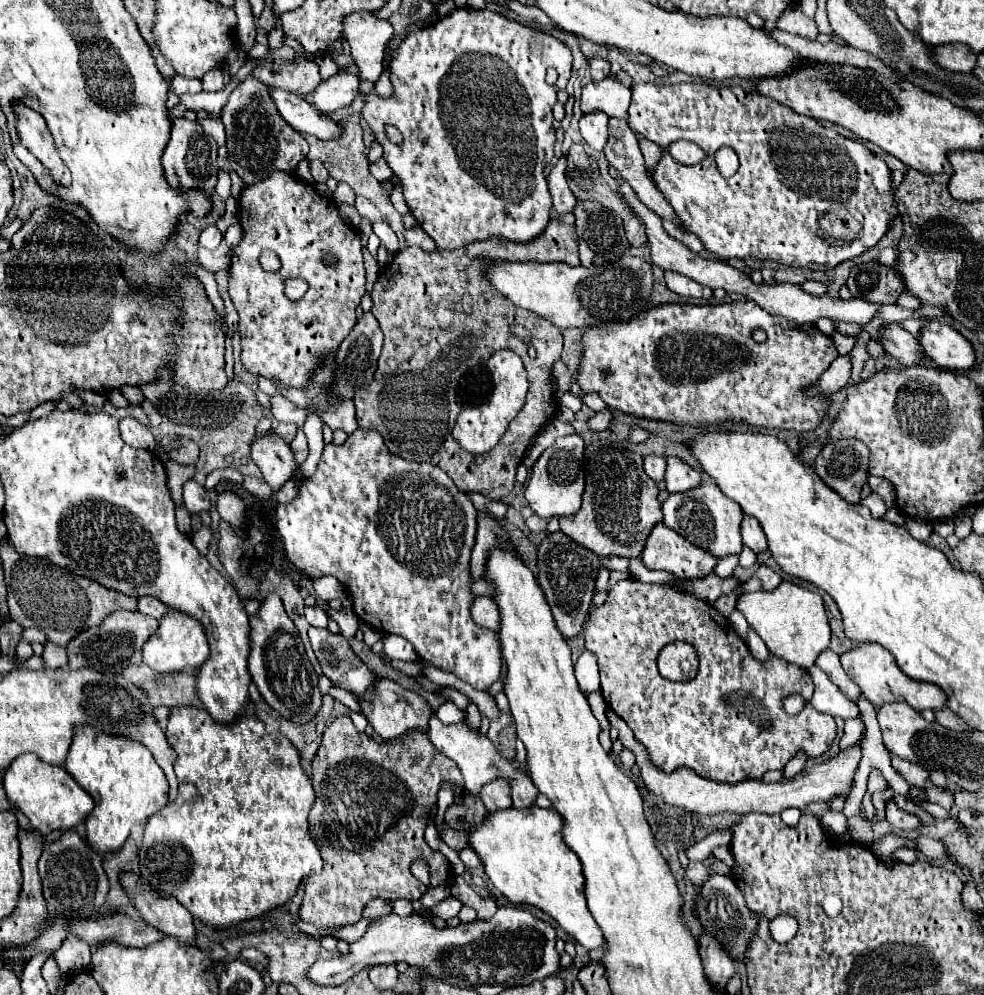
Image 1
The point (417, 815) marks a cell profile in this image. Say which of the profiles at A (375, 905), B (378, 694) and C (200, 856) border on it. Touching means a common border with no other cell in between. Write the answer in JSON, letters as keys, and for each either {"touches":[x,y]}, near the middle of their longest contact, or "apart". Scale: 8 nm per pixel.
{"A":{"touches":[372,899]},"B":{"touches":[406,735]},"C":{"touches":[308,827]}}

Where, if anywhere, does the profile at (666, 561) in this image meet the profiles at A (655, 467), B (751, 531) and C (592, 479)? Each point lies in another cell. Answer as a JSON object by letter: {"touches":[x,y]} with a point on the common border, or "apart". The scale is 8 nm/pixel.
{"A":"apart","B":"apart","C":{"touches":[647,536]}}

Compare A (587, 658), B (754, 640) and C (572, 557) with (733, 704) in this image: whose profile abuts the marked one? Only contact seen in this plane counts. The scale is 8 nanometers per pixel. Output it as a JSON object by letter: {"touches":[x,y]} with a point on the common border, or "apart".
{"A":{"touches":[597,665]},"B":{"touches":[753,654]},"C":{"touches":[585,618]}}

